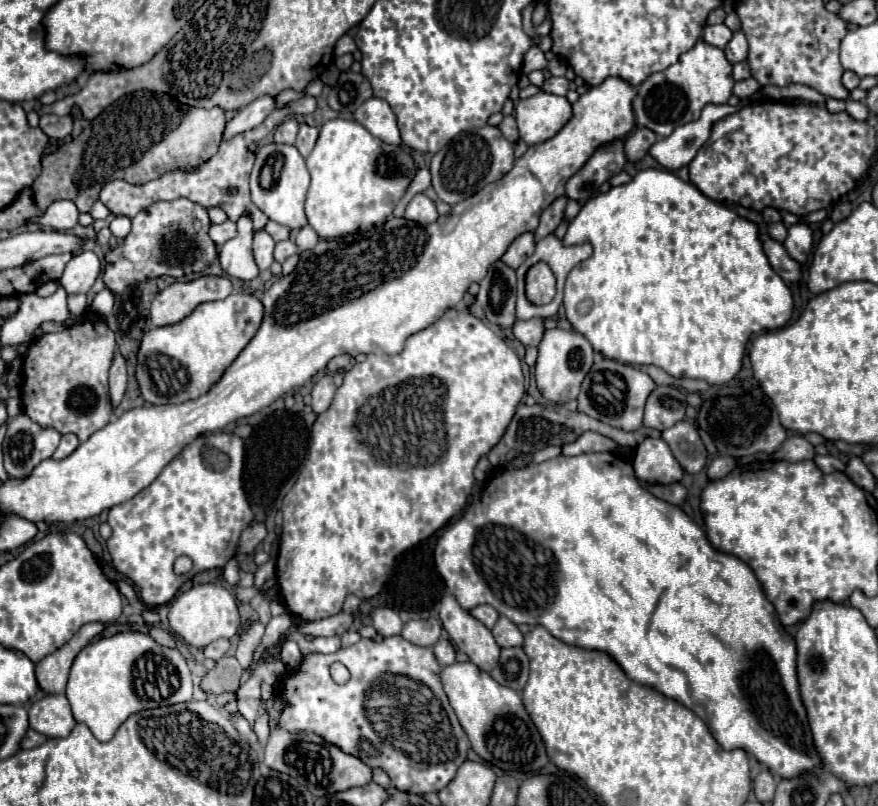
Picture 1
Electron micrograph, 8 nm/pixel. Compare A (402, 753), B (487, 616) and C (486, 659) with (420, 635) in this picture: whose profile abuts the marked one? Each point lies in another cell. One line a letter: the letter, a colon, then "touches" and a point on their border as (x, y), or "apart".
A: touches (414, 643)
B: apart
C: touches (441, 623)

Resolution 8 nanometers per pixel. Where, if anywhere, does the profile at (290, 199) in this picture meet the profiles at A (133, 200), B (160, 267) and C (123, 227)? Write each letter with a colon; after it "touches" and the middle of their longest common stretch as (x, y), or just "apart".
A: touches (250, 194)
B: apart
C: apart

